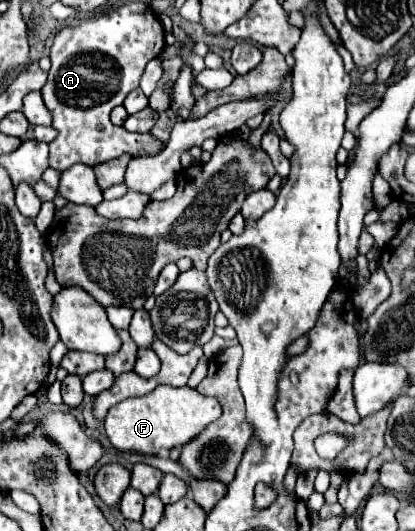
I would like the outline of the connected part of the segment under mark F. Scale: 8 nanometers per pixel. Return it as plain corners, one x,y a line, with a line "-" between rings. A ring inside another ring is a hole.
157,386
143,398
127,398
121,404
109,408
105,416
105,432
113,448
135,450
141,454
161,454
171,448
181,448
199,434
211,420
219,418
219,402
211,396
203,396
189,386

